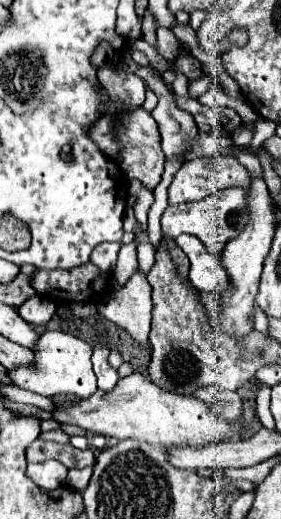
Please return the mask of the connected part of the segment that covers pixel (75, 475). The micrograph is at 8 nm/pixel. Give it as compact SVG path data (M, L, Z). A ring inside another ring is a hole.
M84 467L84 469L70 469L68 471L68 485L76 487L78 491L84 491L88 481L92 477L92 467Z

